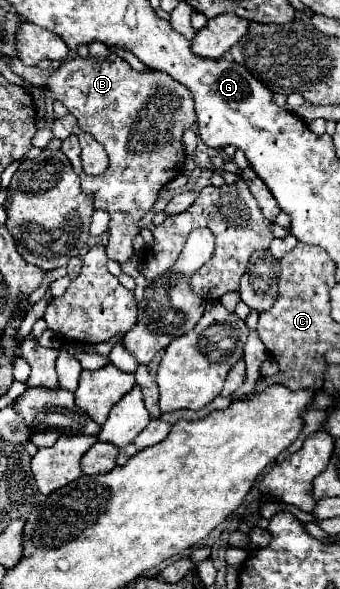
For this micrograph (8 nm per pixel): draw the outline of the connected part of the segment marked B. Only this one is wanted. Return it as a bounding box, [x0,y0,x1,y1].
[47,55,197,263]

